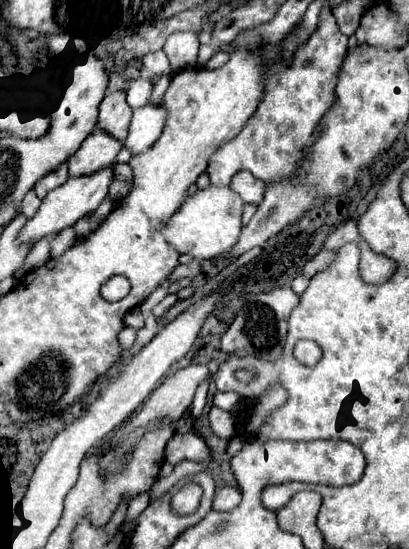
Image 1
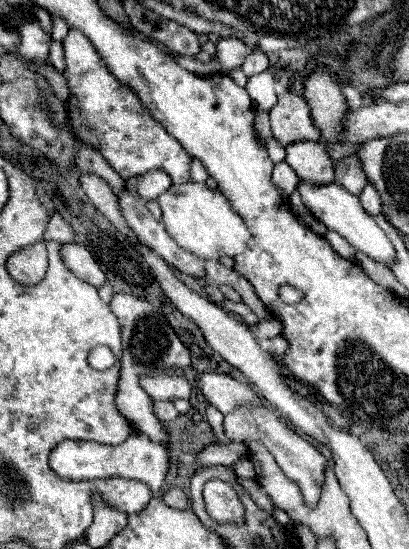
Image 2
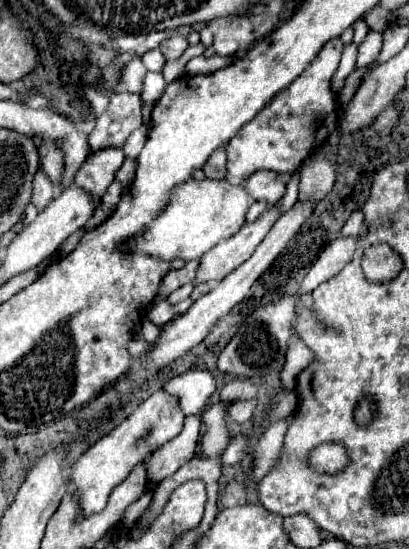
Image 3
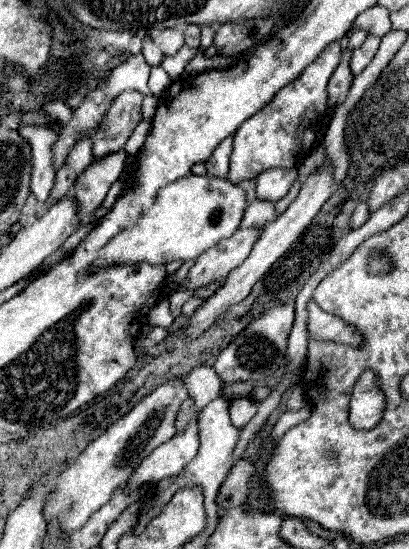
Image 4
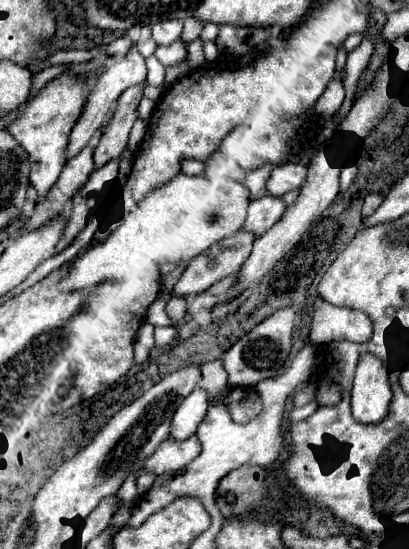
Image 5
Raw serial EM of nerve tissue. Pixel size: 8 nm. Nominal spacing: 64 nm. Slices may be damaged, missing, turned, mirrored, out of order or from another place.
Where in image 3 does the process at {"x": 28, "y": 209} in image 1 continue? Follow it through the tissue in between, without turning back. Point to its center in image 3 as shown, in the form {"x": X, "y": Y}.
{"x": 43, "y": 190}

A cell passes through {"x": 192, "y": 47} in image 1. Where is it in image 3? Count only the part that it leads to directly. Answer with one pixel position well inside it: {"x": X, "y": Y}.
{"x": 172, "y": 48}

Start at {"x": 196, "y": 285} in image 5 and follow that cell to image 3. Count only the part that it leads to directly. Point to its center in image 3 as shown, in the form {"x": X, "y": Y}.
{"x": 229, "y": 254}

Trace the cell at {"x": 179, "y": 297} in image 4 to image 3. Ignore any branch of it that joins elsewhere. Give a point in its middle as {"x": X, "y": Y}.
{"x": 182, "y": 294}

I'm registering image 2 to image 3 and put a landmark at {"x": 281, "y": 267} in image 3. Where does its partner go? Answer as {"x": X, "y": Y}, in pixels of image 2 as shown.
{"x": 127, "y": 267}

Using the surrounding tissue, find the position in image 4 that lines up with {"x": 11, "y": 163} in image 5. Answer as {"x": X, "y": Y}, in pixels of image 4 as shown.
{"x": 9, "y": 158}

